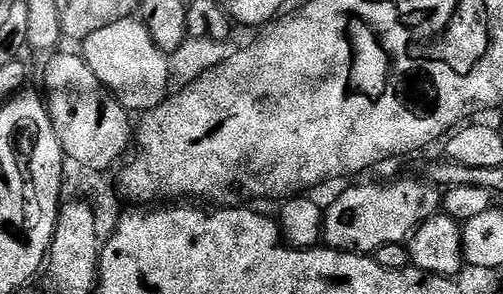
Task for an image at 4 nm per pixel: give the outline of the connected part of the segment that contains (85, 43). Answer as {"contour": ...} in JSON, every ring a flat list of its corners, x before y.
{"contour":[[141,20,108,23,108,27,100,27,100,31,84,38,81,45,81,56,85,57,88,67,92,67,96,79,100,79,103,87,110,90,127,111,154,109,166,100,172,84,171,62,167,54,152,43,152,35,148,35]]}

